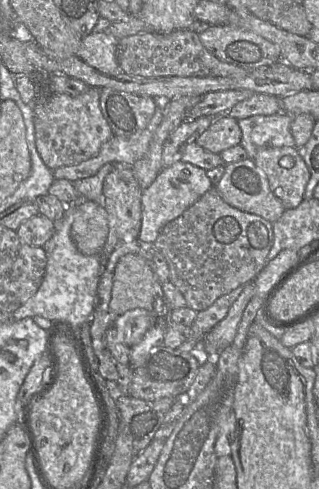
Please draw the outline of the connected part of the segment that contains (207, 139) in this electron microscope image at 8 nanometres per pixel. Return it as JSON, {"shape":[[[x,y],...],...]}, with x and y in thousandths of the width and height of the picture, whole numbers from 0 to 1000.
{"shape":[[[712,233],[671,239],[658,258],[614,284],[614,292],[665,313],[690,315],[752,294],[759,268],[743,243]]]}

